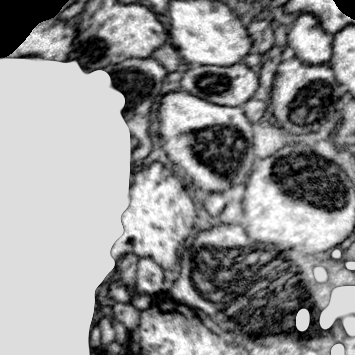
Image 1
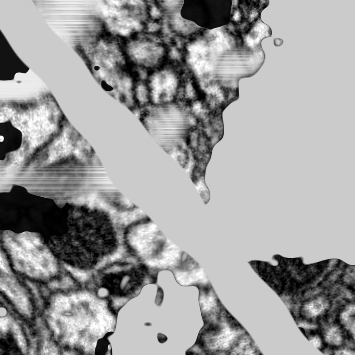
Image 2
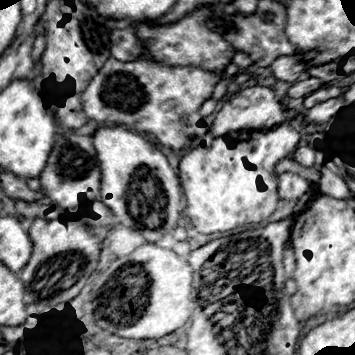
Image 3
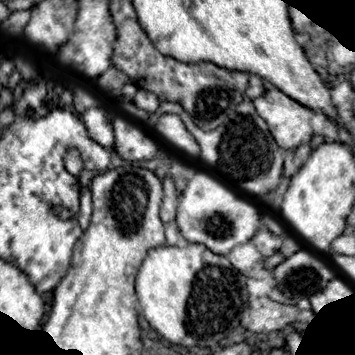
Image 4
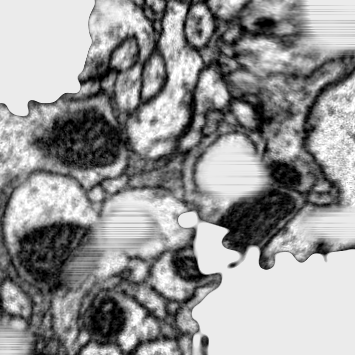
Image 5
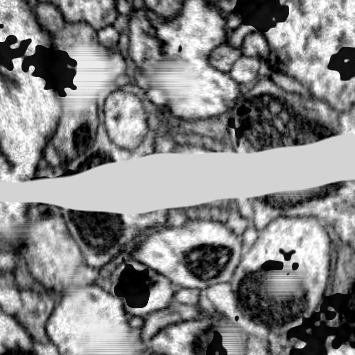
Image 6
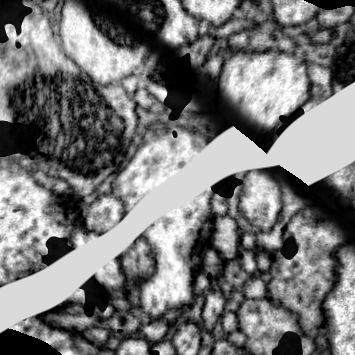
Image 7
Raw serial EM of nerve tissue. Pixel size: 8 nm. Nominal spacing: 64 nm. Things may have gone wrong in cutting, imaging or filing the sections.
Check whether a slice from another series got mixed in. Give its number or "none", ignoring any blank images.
none

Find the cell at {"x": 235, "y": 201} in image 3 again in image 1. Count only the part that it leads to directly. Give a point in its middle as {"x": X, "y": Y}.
{"x": 150, "y": 219}

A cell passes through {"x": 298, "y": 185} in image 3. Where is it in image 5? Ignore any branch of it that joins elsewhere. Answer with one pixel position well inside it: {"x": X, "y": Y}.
{"x": 125, "y": 91}

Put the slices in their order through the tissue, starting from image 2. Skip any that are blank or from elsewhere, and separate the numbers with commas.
2, 4, 5, 6, 7, 1, 3

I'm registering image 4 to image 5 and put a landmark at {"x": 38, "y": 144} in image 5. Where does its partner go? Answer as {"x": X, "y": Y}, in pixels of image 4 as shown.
{"x": 115, "y": 276}

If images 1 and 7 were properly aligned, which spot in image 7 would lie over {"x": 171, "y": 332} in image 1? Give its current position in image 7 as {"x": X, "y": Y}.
{"x": 45, "y": 224}

